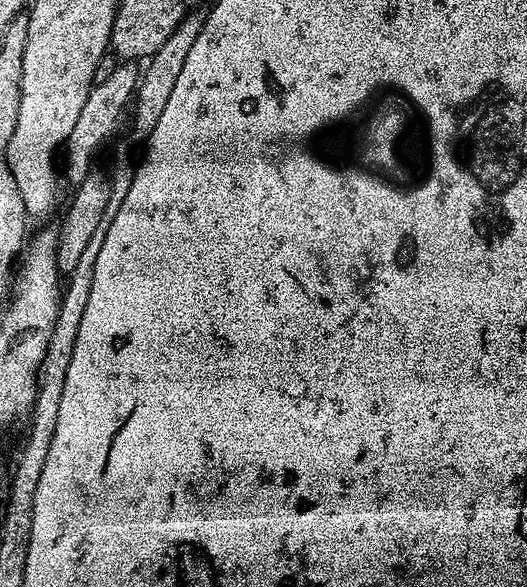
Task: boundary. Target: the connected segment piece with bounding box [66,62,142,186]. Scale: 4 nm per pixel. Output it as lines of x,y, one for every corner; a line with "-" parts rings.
124,62
116,67
114,74
105,80
96,80
92,85
90,94
86,98
86,106
82,106
82,111
78,113
78,122
74,122
74,130
70,130
66,141
66,152
68,148
68,180
72,186
79,186
93,171
92,159
96,156
96,151
104,144
104,139
116,128
116,123
120,120
120,115
133,103
137,95
137,85
140,82
141,69
135,63

